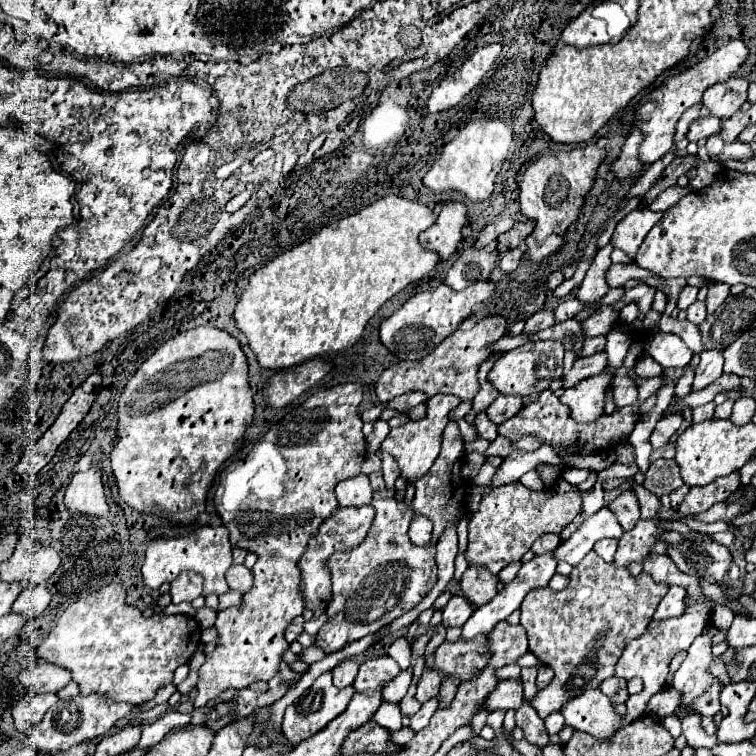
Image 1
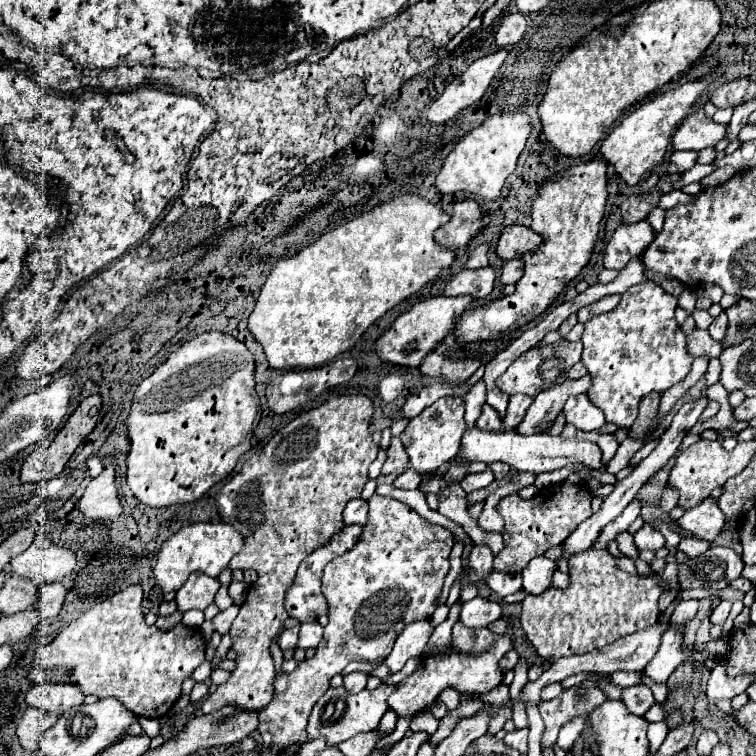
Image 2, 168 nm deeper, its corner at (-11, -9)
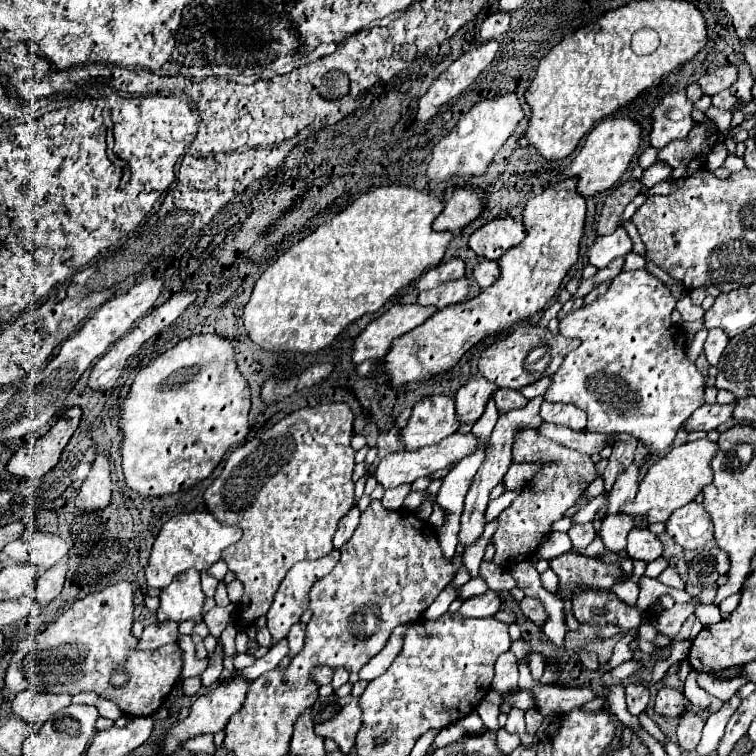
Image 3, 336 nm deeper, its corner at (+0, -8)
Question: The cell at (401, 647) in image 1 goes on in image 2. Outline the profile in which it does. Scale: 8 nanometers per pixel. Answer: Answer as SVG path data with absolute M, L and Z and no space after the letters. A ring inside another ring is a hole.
M447 688L443 692L443 703L447 706L449 711L453 711L460 703L460 694L458 691Z

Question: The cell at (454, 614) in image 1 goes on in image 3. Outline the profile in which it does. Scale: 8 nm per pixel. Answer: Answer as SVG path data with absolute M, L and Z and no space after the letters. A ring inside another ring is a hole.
M487 591L483 595L465 599L459 607L459 615L465 615L465 617L491 617L499 611L499 605L501 605L499 593Z

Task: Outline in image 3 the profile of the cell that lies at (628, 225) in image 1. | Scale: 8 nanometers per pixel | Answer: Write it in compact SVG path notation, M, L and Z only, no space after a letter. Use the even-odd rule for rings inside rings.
M617 227L611 235L601 235L595 239L591 251L589 251L589 263L597 269L603 269L607 263L611 263L617 257L627 255L633 249L633 243L623 227Z

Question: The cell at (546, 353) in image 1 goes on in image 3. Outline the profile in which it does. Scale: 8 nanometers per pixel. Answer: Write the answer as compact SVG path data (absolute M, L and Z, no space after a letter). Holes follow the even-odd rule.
M535 325L517 327L511 335L499 339L491 347L487 347L479 359L479 373L495 383L499 389L521 389L545 375L553 375L569 351L579 345L579 339L567 339L563 335L553 335L549 329L539 329Z

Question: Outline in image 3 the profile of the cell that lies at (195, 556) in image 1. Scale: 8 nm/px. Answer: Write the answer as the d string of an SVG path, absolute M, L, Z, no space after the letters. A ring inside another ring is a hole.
M193 511L193 513L177 515L161 527L161 531L159 531L159 535L153 543L149 565L145 569L147 585L163 589L173 581L175 575L179 575L183 571L189 571L189 569L205 571L221 559L221 551L225 547L237 543L239 539L241 539L241 529L239 527L221 525L211 513Z

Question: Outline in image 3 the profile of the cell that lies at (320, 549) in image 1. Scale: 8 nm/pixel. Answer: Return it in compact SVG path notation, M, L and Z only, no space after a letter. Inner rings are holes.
M333 549L329 555L325 555L325 557L317 559L317 561L301 561L301 563L295 563L295 565L289 569L289 573L287 573L285 579L281 581L281 585L279 585L279 589L277 589L277 593L275 593L273 605L271 605L271 609L269 609L269 613L267 613L267 629L273 633L273 639L275 639L275 641L279 641L281 637L285 637L285 635L289 633L289 629L291 629L295 623L299 623L301 615L307 611L307 605L309 605L309 597L307 597L309 587L311 587L317 579L325 577L325 575L335 567L337 559L339 559L339 549Z

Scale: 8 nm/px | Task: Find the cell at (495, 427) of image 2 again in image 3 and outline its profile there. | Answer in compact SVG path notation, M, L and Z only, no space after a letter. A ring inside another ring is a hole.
M475 377L467 385L463 385L457 391L457 397L455 397L459 421L467 423L467 425L473 425L481 417L481 413L485 409L485 403L493 395L495 389L497 387L493 387L493 383L489 383L483 377Z

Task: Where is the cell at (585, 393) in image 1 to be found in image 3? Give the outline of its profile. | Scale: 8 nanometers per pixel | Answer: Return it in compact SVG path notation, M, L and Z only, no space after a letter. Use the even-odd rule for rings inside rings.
M545 401L541 405L541 417L547 423L571 427L573 431L583 431L585 423L587 423L585 411L581 411L579 407L573 407L573 405L565 405L565 403L549 403L549 401Z

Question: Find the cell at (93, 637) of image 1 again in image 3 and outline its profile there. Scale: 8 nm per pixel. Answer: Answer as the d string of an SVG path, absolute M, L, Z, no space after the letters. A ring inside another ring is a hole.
M119 581L99 593L87 595L73 603L55 623L43 633L27 639L19 645L5 675L5 685L13 691L41 691L41 693L67 693L77 695L81 691L93 691L113 703L131 717L153 715L169 697L175 687L183 659L177 643L163 645L151 651L137 649L139 639L131 631L133 627L133 587L127 581ZM115 669L127 673L127 683L115 687L111 677Z

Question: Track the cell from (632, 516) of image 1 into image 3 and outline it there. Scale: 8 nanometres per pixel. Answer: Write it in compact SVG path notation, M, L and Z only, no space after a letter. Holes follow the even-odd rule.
M647 527L629 531L629 535L627 535L627 555L631 559L653 561L661 555L661 551L663 551L661 541Z

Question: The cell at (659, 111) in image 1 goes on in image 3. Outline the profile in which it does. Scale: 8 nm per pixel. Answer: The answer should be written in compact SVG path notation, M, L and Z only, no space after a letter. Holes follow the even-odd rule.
M609 117L593 127L593 131L585 137L585 143L573 163L567 169L569 177L579 177L577 191L583 197L601 193L611 189L621 175L627 171L631 159L637 155L641 147L641 125L629 117Z

